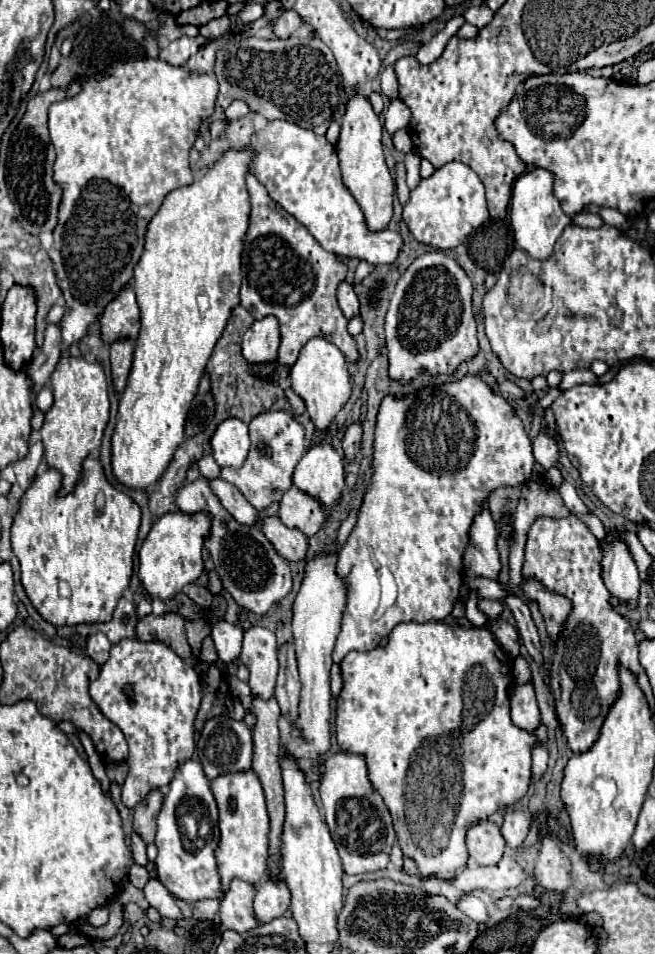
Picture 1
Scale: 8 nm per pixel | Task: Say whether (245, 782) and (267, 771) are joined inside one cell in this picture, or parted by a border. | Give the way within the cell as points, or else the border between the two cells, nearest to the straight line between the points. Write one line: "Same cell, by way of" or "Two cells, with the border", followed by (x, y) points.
Two cells, with the border (251, 770), (254, 771), (254, 773), (258, 776), (258, 779), (260, 779), (260, 783), (262, 784), (264, 790), (267, 810), (269, 813), (269, 858)

